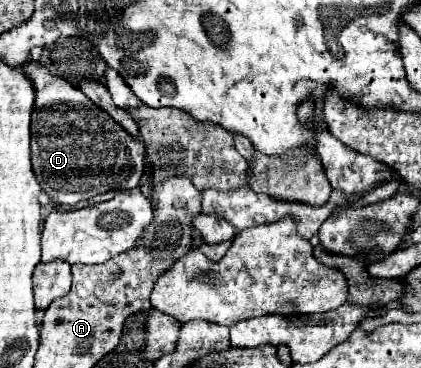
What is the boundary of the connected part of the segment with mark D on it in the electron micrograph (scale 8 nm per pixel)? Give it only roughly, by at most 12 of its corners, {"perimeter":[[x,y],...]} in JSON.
{"perimeter":[[37,61],[31,161],[61,205],[137,189],[145,155]]}

